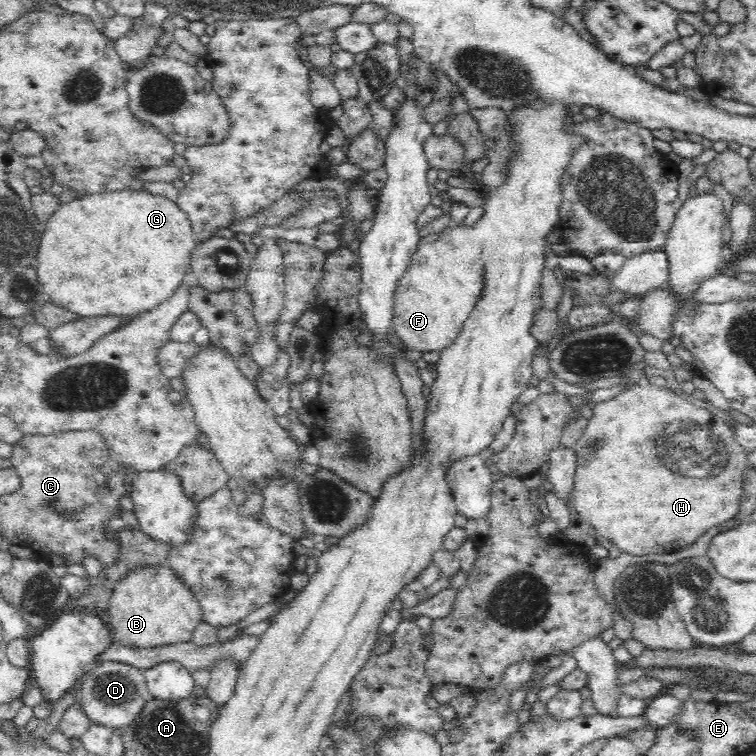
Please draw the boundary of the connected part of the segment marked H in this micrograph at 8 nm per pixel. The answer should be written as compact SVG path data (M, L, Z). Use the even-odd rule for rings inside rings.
M639 381L632 388L628 387L627 389L624 389L619 395L613 397L612 399L599 402L593 408L593 416L590 420L588 420L584 434L572 447L576 453L576 468L573 478L574 488L571 492L575 510L580 514L583 520L586 520L586 522L590 522L590 524L592 524L592 528L594 528L594 530L596 530L600 536L604 536L604 538L612 540L612 542L614 542L614 546L620 548L622 553L634 554L635 556L644 556L650 554L672 554L674 552L678 552L678 550L682 550L684 546L694 544L694 542L700 538L700 536L703 536L703 534L706 535L706 532L708 532L708 530L711 528L715 529L722 523L736 518L737 514L739 513L741 503L740 500L744 490L745 468L749 452L746 451L742 445L738 446L734 436L734 428L724 423L721 417L718 417L718 415L711 413L707 409L696 406L693 403L678 397L676 393L672 392L665 386L657 386L652 385L651 383L645 383L644 381ZM684 421L694 421L695 423L698 423L704 428L707 439L711 441L711 446L702 451L700 456L697 456L698 458L710 459L715 455L716 447L720 452L728 452L728 464L725 465L720 474L706 477L706 482L704 482L704 480L700 480L700 478L686 478L686 476L682 476L682 474L672 474L672 472L670 472L670 470L668 470L668 468L666 468L666 466L660 462L660 458L658 458L658 452L656 452L657 441L654 440L654 438L659 437L662 432L672 427L672 425L677 423L682 425ZM604 466L614 466L614 472L602 472L602 468L604 468Z

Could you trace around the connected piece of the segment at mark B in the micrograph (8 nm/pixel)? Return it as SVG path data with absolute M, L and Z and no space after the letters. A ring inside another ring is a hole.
M166 565L131 570L115 585L104 616L111 631L112 642L134 649L168 647L188 642L196 626L203 621L200 603L196 601L194 592Z

